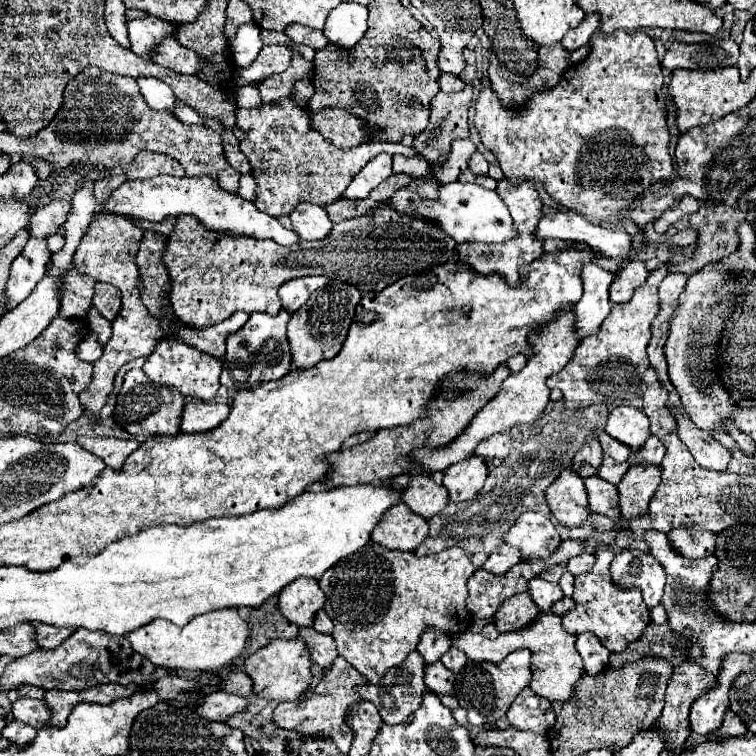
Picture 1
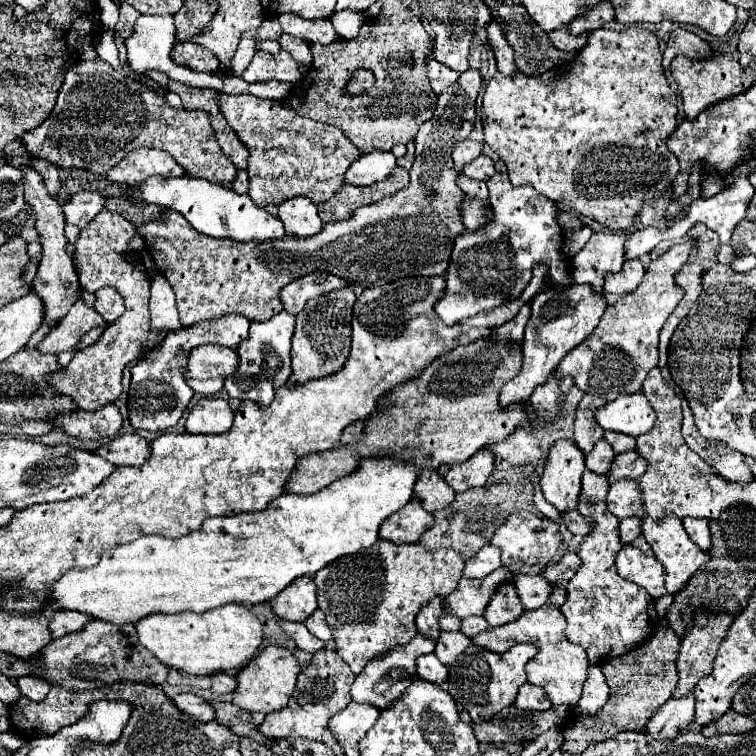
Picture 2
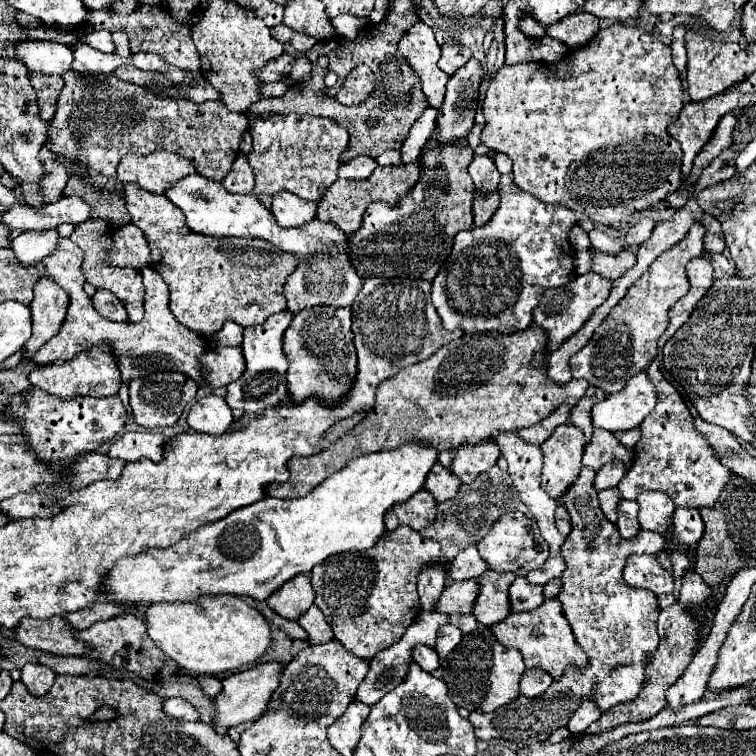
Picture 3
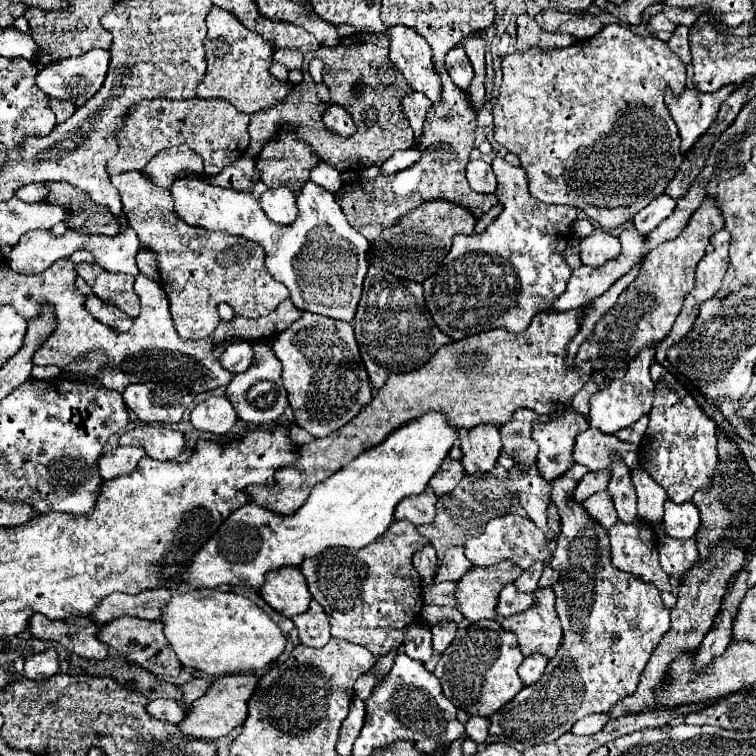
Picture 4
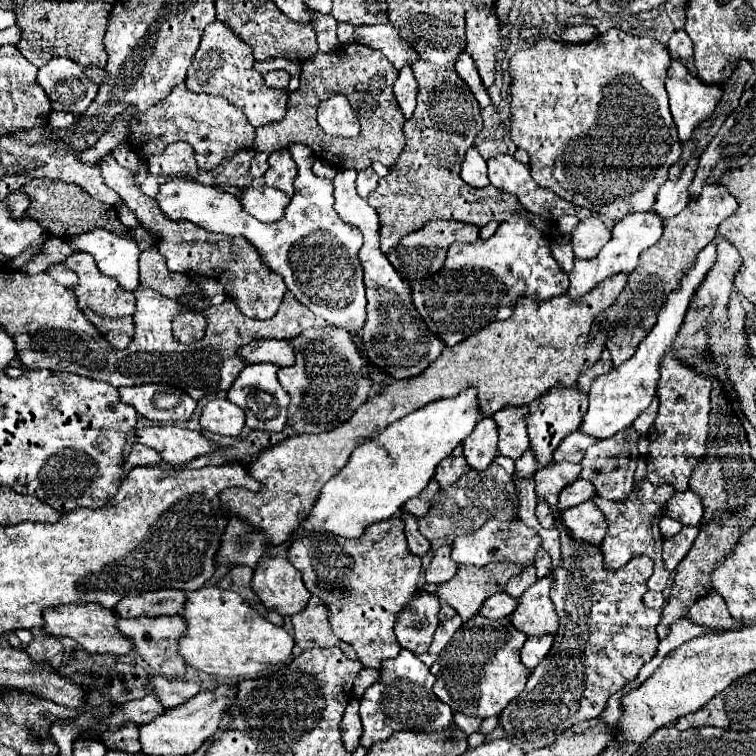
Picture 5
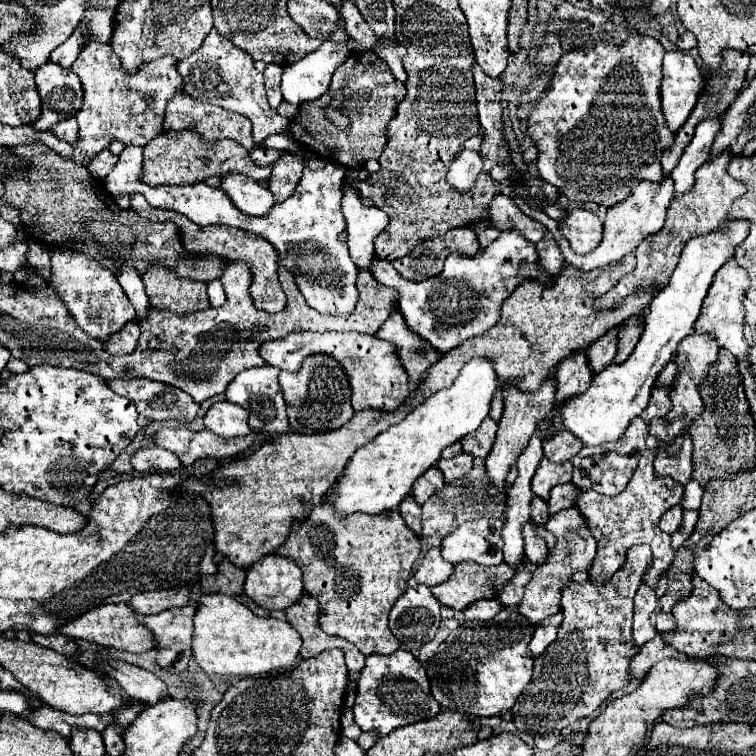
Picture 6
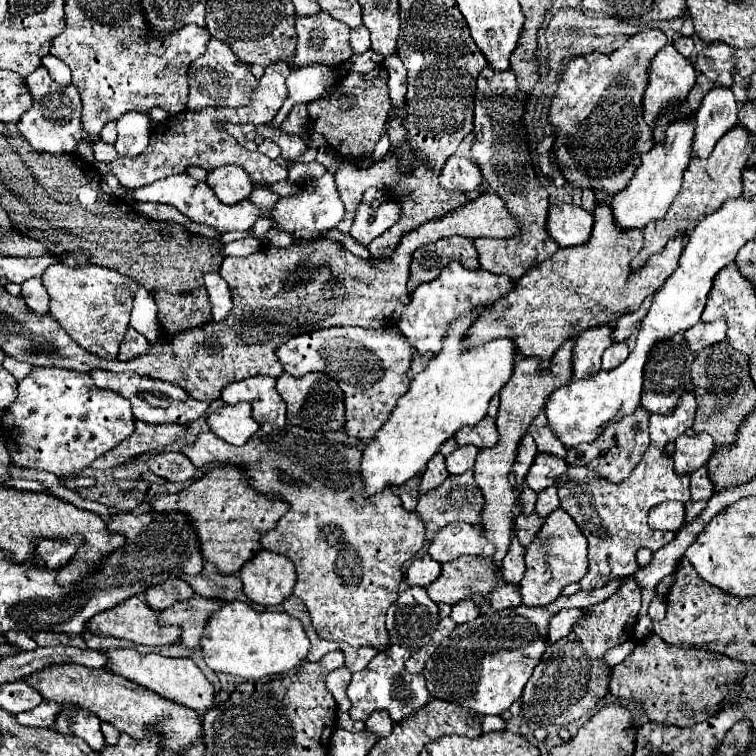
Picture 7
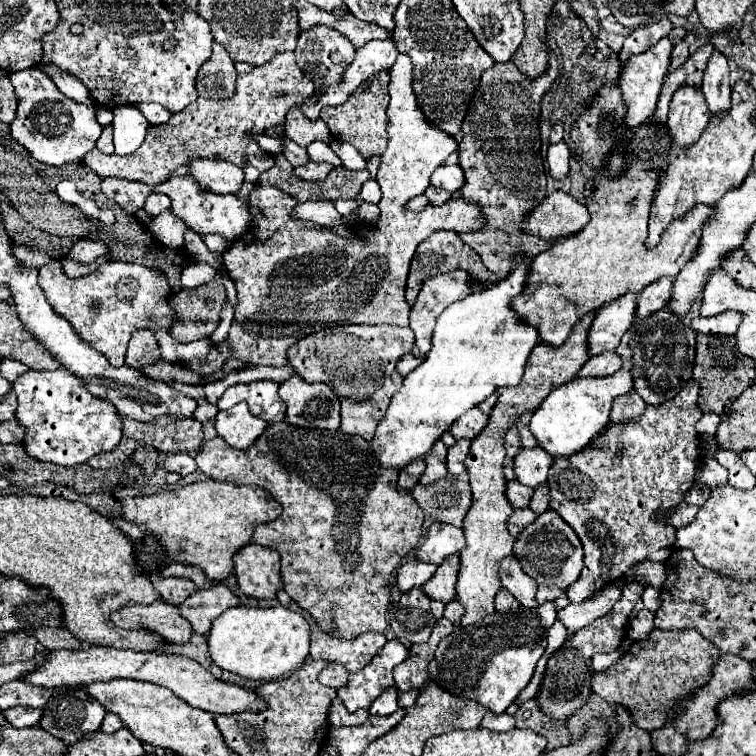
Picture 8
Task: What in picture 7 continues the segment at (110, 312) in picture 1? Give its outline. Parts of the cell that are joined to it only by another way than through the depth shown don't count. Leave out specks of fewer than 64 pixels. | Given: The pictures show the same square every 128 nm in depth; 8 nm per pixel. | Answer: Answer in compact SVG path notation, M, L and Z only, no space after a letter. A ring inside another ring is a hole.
M130 326L124 340L122 340L122 344L120 344L118 360L132 360L132 358L140 356L146 348L148 348L148 340Z

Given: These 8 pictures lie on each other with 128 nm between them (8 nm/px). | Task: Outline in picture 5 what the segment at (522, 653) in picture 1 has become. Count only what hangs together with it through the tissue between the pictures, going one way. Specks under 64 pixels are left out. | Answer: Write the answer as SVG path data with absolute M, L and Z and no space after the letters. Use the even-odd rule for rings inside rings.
M474 616L474 620L468 620L458 628L454 640L450 640L446 650L442 650L432 664L430 672L436 676L434 694L454 712L476 718L498 716L526 686L530 672L520 662L524 642L526 636L512 626L510 618L486 620Z

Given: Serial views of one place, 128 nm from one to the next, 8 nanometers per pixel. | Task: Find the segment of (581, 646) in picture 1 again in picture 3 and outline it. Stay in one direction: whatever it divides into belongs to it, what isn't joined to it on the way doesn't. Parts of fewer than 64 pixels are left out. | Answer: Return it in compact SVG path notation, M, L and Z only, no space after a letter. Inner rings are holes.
M582 700L582 704L576 708L576 712L570 718L570 722L566 724L566 728L570 730L570 734L580 734L580 732L584 732L584 728L590 726L590 722L596 722L600 718L600 714L602 714L602 710L592 700Z

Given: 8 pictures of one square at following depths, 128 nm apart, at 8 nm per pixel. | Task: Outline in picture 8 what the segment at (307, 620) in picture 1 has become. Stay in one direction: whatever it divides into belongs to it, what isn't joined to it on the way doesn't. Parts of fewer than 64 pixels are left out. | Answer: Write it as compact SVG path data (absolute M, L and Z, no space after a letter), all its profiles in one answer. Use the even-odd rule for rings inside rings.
M248 544L234 556L234 574L246 596L272 600L282 588L280 554L258 544Z

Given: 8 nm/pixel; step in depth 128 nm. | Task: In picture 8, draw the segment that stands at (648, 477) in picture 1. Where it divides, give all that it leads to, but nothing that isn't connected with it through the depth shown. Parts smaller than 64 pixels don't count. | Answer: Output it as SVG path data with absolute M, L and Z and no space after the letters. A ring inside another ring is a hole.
M546 510L530 526L524 528L524 532L514 542L514 554L518 556L522 570L538 584L536 590L538 604L556 600L574 580L578 580L584 560L580 538L554 510Z

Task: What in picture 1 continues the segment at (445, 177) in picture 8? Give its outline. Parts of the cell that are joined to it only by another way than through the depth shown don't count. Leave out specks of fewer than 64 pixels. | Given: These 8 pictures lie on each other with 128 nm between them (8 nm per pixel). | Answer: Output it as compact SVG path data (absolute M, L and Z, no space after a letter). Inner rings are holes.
M478 150L470 156L468 168L470 168L474 174L488 174L488 162L486 162L486 158L484 158Z

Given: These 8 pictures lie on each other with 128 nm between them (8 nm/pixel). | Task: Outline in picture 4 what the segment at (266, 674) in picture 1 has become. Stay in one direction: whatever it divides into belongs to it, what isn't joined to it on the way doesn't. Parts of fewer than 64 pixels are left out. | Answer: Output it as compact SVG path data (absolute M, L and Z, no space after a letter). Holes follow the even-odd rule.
M238 674L238 676L220 676L212 682L208 692L192 702L192 710L186 714L186 718L178 724L178 728L190 736L190 738L204 738L204 740L216 740L236 726L242 726L248 716L248 704L246 700L254 694L254 688L258 684L256 674Z

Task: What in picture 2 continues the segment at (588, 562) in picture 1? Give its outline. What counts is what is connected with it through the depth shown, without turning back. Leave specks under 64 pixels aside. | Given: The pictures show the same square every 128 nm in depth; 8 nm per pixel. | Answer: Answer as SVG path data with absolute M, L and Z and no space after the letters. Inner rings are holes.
M568 552L566 556L562 556L560 558L560 562L558 564L554 564L554 566L548 566L544 572L542 572L542 576L550 582L550 584L554 584L554 582L568 582L572 576L574 576L574 572L580 568L580 556L576 554L576 552Z

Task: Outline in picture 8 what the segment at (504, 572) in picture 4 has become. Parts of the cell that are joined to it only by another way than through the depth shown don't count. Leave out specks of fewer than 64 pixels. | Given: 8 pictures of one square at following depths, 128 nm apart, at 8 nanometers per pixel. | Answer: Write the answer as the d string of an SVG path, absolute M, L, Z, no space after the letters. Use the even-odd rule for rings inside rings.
M448 556L436 570L436 574L432 576L430 582L426 582L422 586L422 590L432 598L432 600L440 600L440 602L452 602L456 598L456 576L458 576L458 568L460 568L460 556Z

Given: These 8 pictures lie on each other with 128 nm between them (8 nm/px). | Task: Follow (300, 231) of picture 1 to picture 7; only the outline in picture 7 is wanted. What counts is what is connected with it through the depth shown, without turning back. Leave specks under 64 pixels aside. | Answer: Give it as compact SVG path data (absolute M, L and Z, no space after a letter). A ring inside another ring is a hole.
M240 166L216 168L214 172L208 172L206 182L224 204L238 204L242 200L250 200L250 194L254 190L254 182Z

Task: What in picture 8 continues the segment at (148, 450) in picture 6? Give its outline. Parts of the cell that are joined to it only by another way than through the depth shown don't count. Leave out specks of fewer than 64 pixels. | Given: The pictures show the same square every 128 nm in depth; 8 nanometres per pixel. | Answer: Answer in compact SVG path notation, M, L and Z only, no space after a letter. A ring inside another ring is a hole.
M170 454L164 460L164 470L166 472L178 472L180 476L186 476L186 474L196 470L196 462L188 454Z

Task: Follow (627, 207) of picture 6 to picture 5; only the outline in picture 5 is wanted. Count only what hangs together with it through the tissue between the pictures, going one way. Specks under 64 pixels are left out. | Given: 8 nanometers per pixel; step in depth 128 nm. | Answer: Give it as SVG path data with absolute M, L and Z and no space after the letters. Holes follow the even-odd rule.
M644 212L644 214L630 214L626 218L622 218L620 222L616 222L616 226L612 228L612 240L602 248L602 252L598 254L598 258L594 260L576 260L572 272L570 272L570 288L568 288L568 296L580 298L586 292L590 292L594 286L598 286L600 282L604 282L606 278L614 276L614 274L632 274L638 266L638 258L640 254L654 246L662 236L662 218L658 218L654 212Z

